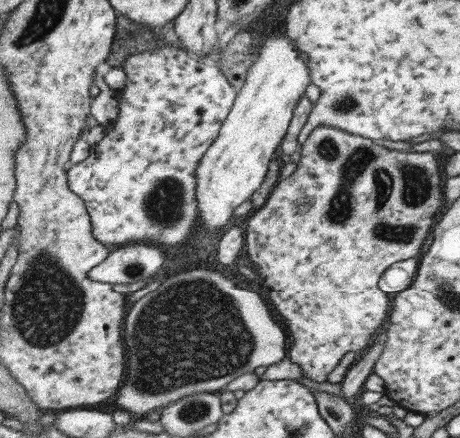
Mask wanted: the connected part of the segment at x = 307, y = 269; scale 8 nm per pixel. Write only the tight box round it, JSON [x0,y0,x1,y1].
[244,126,443,382]

